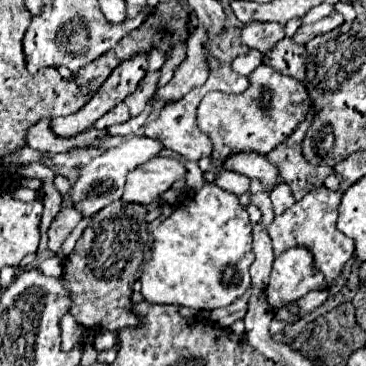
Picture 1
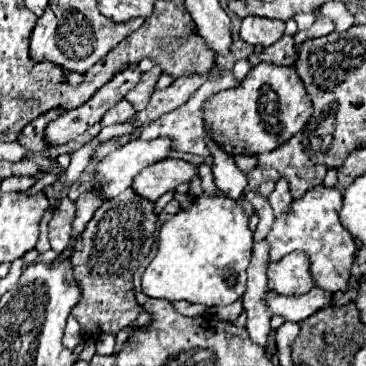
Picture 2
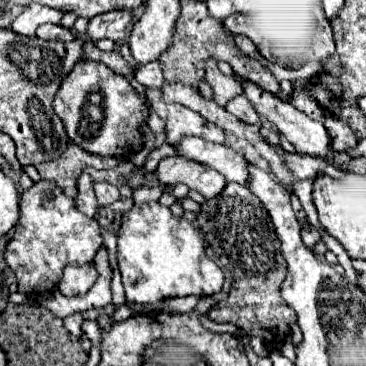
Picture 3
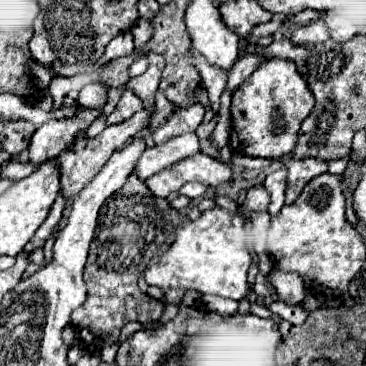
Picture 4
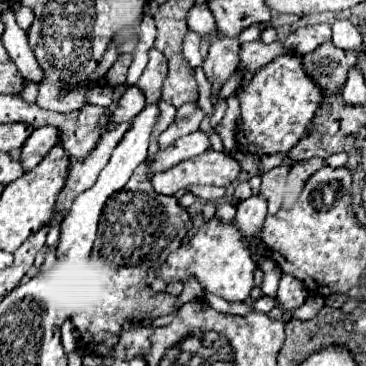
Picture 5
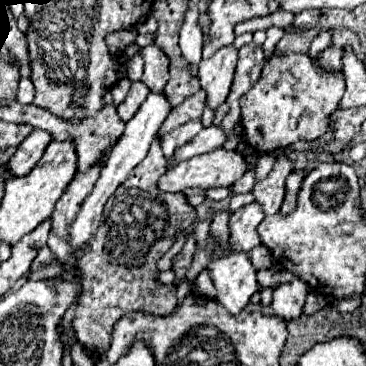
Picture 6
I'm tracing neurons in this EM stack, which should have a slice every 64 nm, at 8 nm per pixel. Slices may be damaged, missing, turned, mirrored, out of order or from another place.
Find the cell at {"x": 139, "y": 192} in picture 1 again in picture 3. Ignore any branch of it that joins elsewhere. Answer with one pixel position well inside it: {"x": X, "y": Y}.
{"x": 178, "y": 170}

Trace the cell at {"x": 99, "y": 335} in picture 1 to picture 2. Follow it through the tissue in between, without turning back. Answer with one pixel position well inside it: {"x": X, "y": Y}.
{"x": 106, "y": 345}

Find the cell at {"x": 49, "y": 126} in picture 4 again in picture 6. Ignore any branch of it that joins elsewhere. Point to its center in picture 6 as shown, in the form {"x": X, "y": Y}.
{"x": 24, "y": 159}

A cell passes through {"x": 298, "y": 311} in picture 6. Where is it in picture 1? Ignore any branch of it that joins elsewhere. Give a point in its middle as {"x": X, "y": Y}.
{"x": 293, "y": 276}

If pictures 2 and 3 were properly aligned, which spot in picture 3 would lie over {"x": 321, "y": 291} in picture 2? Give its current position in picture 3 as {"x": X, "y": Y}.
{"x": 44, "y": 291}

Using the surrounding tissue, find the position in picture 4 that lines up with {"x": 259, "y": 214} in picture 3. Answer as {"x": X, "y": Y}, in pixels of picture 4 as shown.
{"x": 106, "y": 214}

